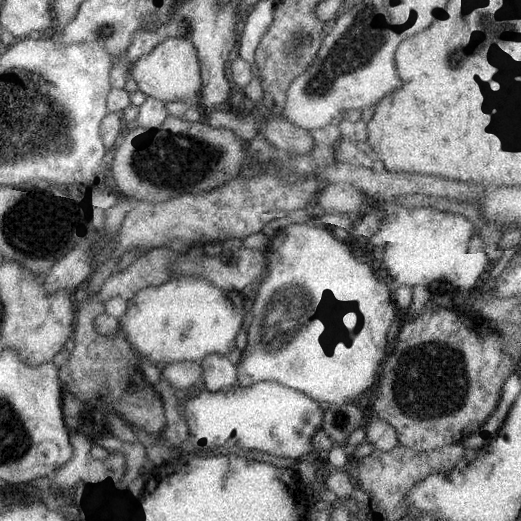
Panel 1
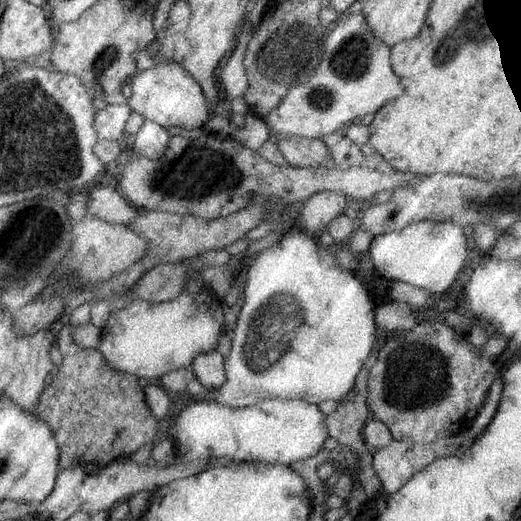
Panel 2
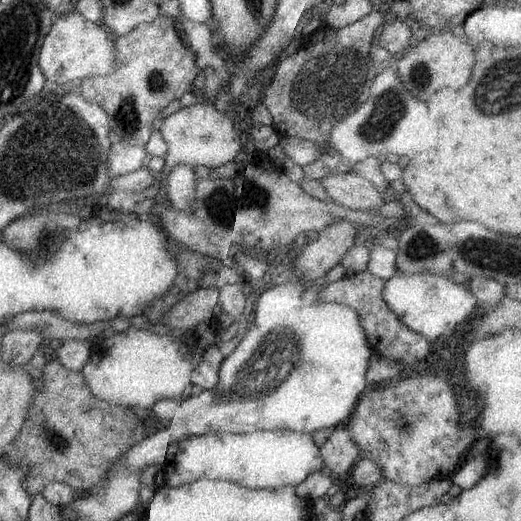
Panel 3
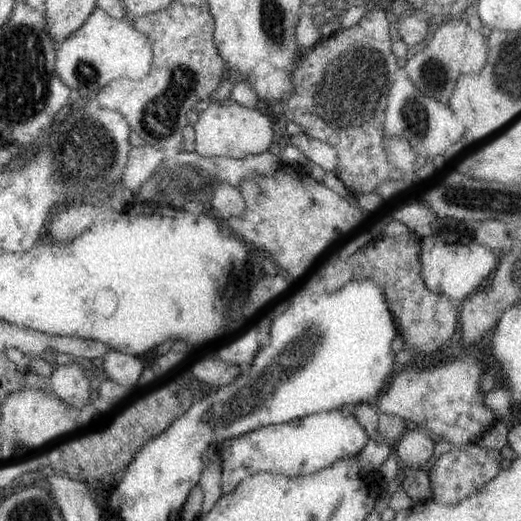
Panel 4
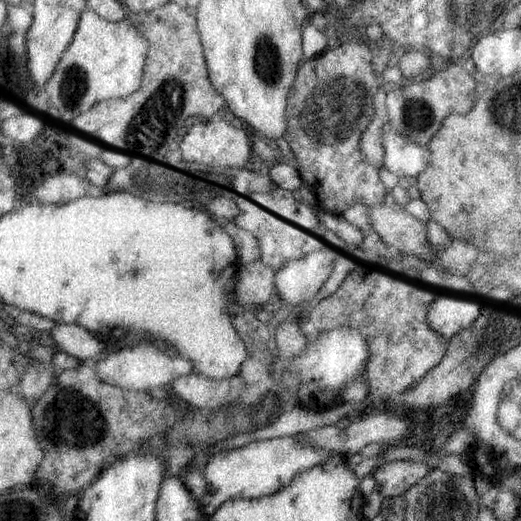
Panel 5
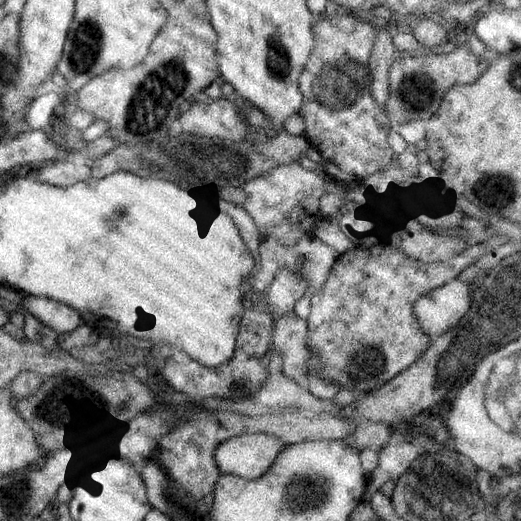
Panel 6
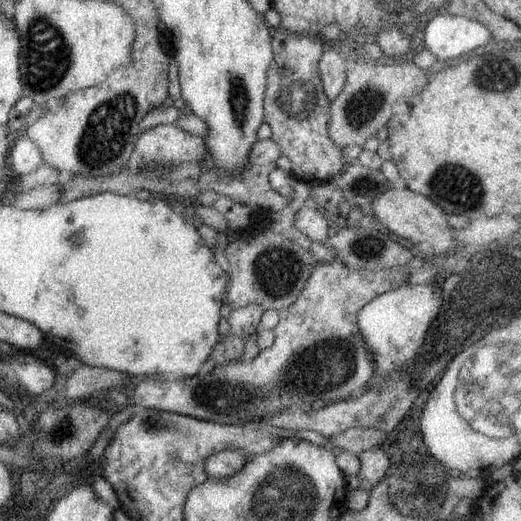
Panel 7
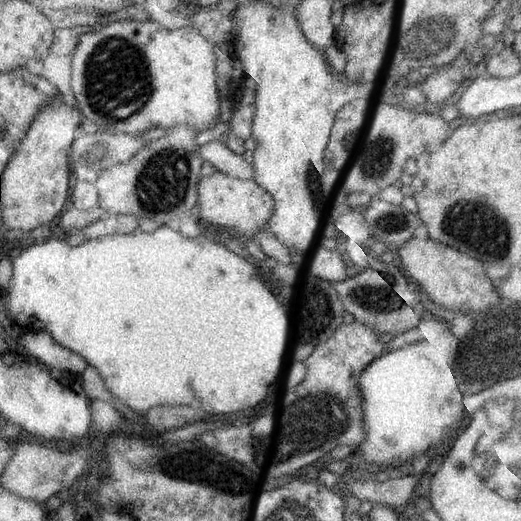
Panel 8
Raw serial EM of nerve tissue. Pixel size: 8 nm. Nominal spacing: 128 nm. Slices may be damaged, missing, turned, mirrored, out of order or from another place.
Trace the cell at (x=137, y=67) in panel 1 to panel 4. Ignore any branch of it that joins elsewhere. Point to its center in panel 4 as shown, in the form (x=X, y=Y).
(x=226, y=129)

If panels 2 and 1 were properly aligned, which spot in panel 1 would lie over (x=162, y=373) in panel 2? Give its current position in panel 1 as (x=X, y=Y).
(x=167, y=361)

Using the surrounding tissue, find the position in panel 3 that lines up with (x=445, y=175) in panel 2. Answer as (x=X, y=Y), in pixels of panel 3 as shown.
(x=471, y=225)

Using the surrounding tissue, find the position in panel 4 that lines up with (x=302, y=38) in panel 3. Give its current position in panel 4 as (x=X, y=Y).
(x=319, y=40)

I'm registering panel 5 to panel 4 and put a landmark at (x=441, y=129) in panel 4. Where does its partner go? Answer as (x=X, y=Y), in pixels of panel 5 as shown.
(x=421, y=151)

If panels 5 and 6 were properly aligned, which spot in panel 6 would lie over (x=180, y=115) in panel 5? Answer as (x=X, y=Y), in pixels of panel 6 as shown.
(x=185, y=81)

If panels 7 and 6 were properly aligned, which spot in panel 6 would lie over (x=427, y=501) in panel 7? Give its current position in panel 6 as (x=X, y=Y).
(x=447, y=502)

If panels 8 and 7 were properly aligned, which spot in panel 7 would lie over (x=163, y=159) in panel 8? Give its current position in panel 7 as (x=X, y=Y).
(x=98, y=125)

